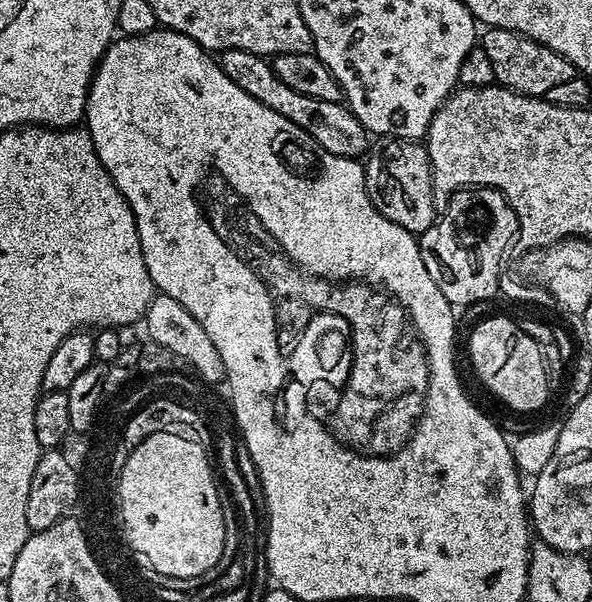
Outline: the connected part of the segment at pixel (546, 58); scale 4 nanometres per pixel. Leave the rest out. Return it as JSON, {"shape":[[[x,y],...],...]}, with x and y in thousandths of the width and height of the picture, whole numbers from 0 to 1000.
{"shape":[[[828,45],[811,53],[809,75],[836,113],[838,136],[845,143],[861,145],[877,158],[919,161],[924,148],[971,130],[971,113],[965,101],[958,101],[958,95],[910,75],[902,65],[878,58],[873,51]]]}

